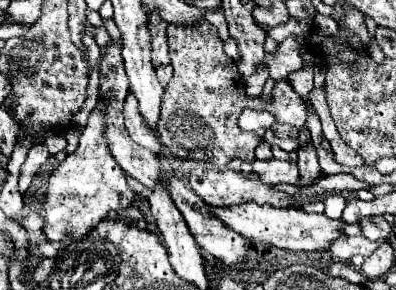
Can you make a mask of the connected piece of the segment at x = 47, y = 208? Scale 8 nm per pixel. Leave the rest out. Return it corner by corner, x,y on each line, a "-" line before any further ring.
99,107
89,115
87,127
81,133
79,147
75,153
67,155
57,171
51,173
49,185
45,191
45,203
39,209
43,217
43,233
49,241
61,241
65,237
81,239
99,221
107,217
109,211
127,209
135,201
135,193
127,187
123,169
109,153
109,145
103,137
103,113

